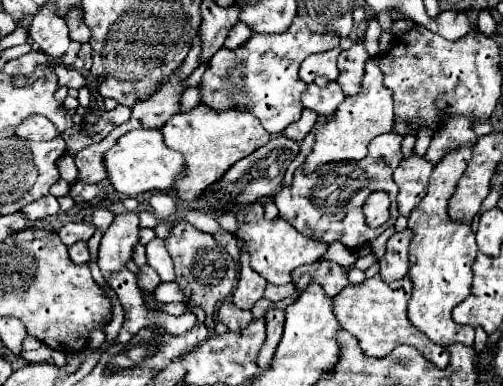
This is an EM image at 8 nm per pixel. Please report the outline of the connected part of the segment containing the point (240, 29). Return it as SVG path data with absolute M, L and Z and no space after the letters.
M237 23L237 25L233 25L233 29L229 29L229 37L225 39L223 45L225 45L227 49L235 49L235 47L243 45L251 35L253 35L253 31L251 31L247 25Z

